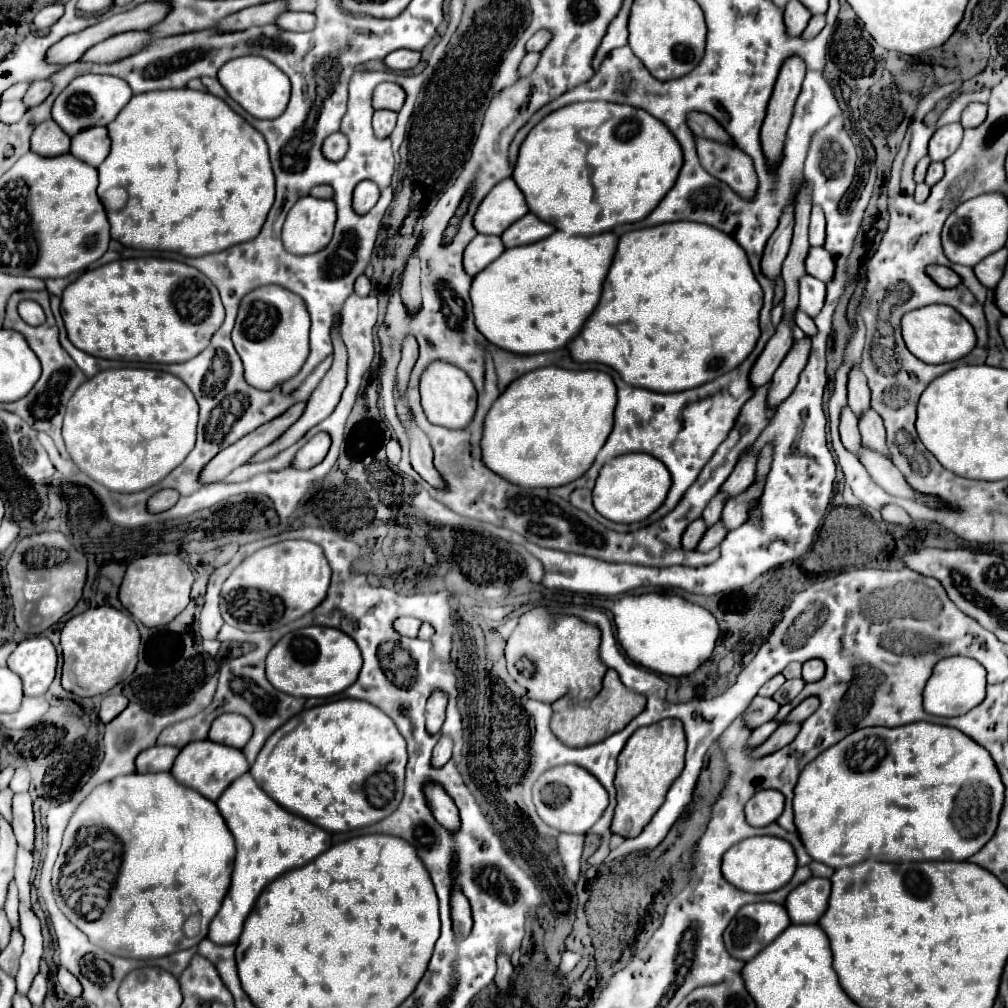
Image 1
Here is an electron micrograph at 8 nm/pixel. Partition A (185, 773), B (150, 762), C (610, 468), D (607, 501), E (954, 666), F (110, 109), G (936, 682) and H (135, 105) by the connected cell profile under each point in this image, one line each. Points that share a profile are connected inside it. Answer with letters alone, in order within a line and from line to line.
A
B
C D
E G
F
H

